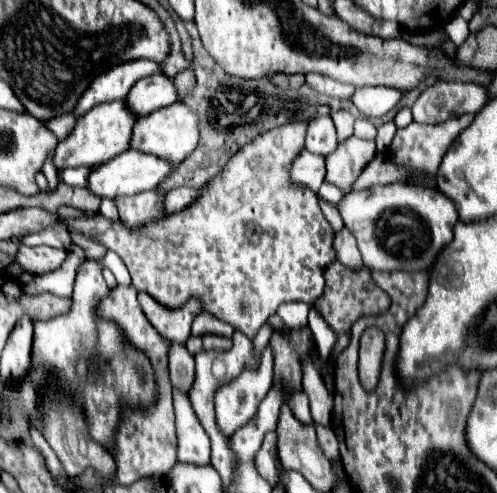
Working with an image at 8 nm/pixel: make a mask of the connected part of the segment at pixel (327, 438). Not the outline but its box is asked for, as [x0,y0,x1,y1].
[314,423,339,458]

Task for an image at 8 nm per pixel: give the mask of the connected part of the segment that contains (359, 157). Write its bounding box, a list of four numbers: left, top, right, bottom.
[325,134,375,194]

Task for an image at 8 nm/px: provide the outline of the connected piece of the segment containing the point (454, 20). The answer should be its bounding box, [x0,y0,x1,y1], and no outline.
[443,14,469,46]

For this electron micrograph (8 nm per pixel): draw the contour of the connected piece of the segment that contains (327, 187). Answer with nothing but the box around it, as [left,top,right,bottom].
[319,184,343,204]

